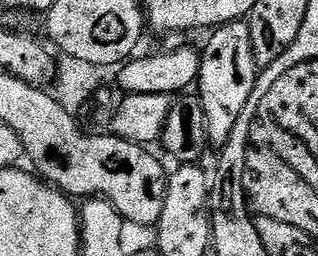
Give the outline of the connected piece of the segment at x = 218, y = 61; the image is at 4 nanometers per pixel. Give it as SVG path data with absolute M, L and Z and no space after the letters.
M247 19L231 20L221 24L218 28L211 29L208 41L200 52L200 78L198 81L198 95L202 102L202 110L206 110L206 130L208 131L208 142L213 149L223 149L224 143L234 134L234 126L246 110L246 102L250 102L250 94L256 85L258 69L254 62L254 46L250 43L250 26Z

